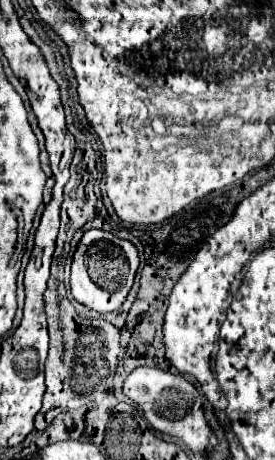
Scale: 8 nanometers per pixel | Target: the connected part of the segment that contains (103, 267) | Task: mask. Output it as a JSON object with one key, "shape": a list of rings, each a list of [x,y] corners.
{"shape":[[[89,229],[81,237],[77,251],[73,255],[71,293],[81,305],[85,305],[87,309],[93,309],[97,313],[117,311],[133,287],[137,269],[139,269],[139,253],[133,243],[123,241],[107,231]]]}

